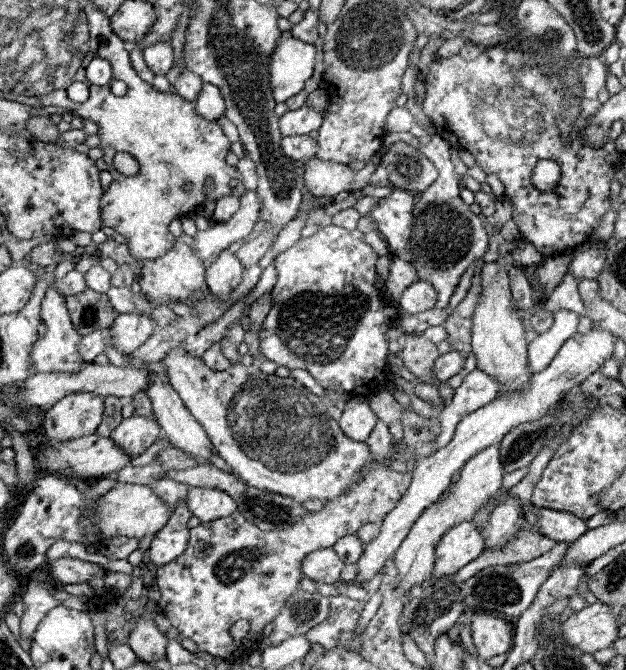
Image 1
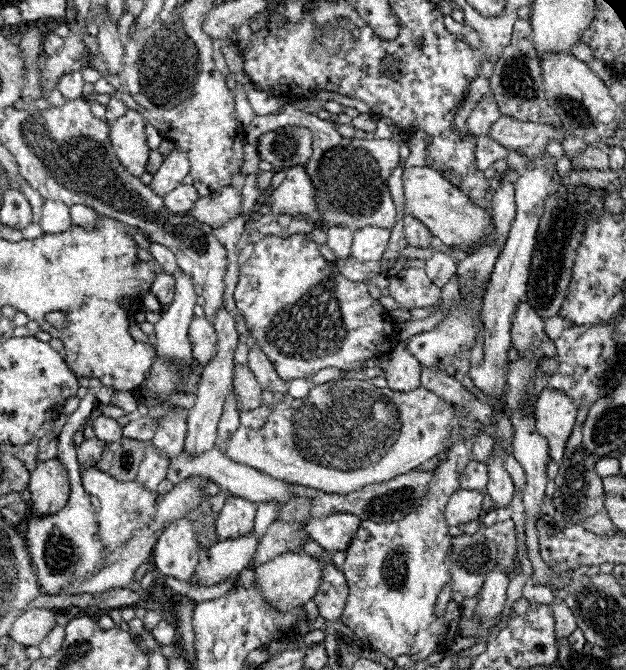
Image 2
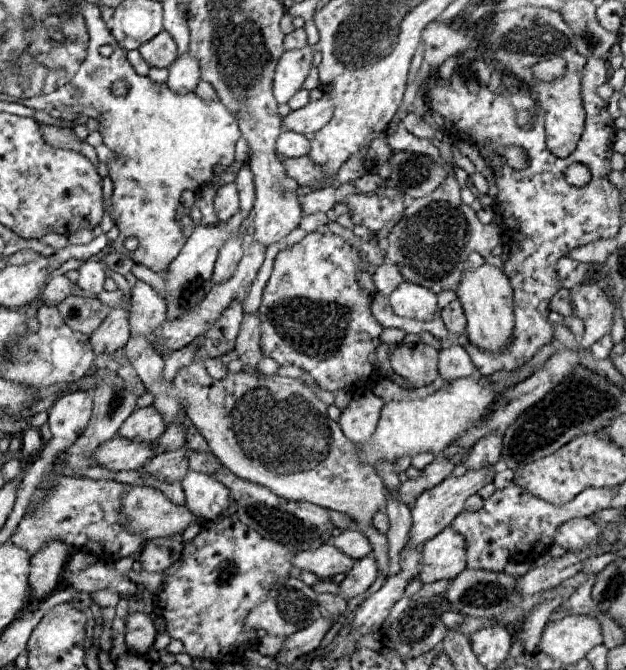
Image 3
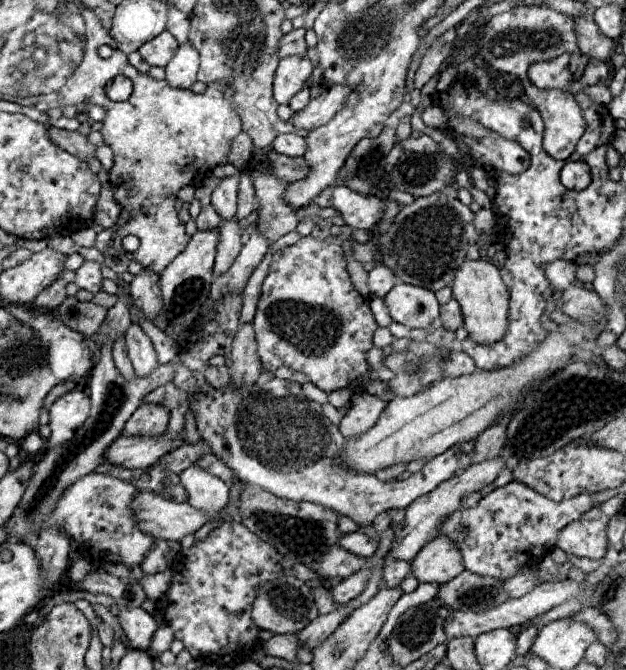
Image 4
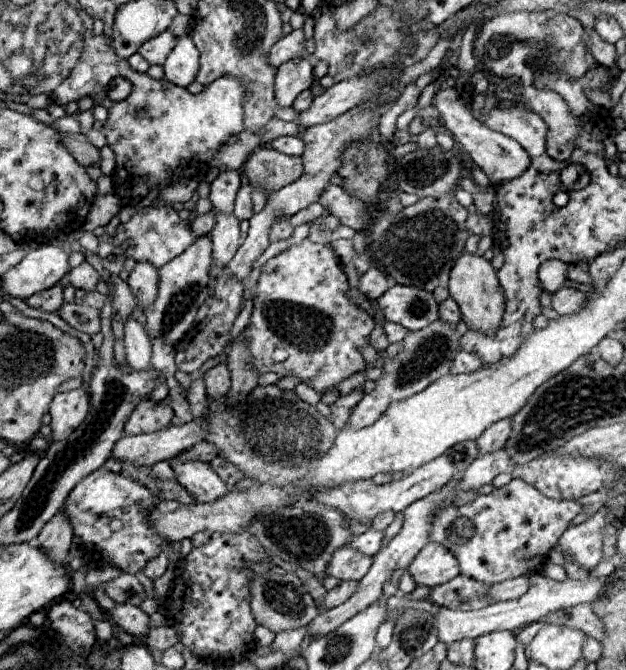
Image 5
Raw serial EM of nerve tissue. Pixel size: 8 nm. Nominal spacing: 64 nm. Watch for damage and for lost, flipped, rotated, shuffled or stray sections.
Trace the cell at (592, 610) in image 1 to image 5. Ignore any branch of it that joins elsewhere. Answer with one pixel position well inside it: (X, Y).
(558, 647)

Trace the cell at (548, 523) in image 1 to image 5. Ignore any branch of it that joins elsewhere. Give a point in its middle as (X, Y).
(583, 543)

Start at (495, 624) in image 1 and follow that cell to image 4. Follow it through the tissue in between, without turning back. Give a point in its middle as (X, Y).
(495, 650)

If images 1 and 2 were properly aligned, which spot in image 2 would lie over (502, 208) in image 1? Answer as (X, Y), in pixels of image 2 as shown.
(381, 118)

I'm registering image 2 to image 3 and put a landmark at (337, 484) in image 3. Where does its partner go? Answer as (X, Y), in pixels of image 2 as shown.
(425, 436)

